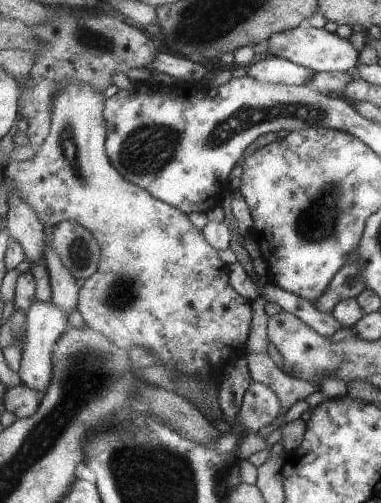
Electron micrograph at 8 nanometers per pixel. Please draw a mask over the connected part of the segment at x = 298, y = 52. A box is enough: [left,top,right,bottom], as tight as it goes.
[266,25,361,72]

